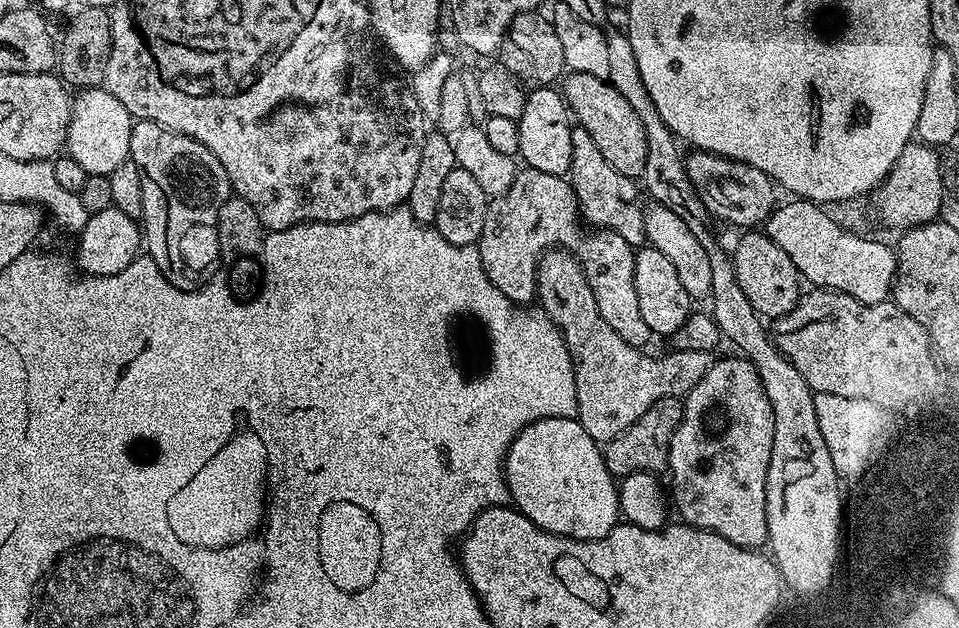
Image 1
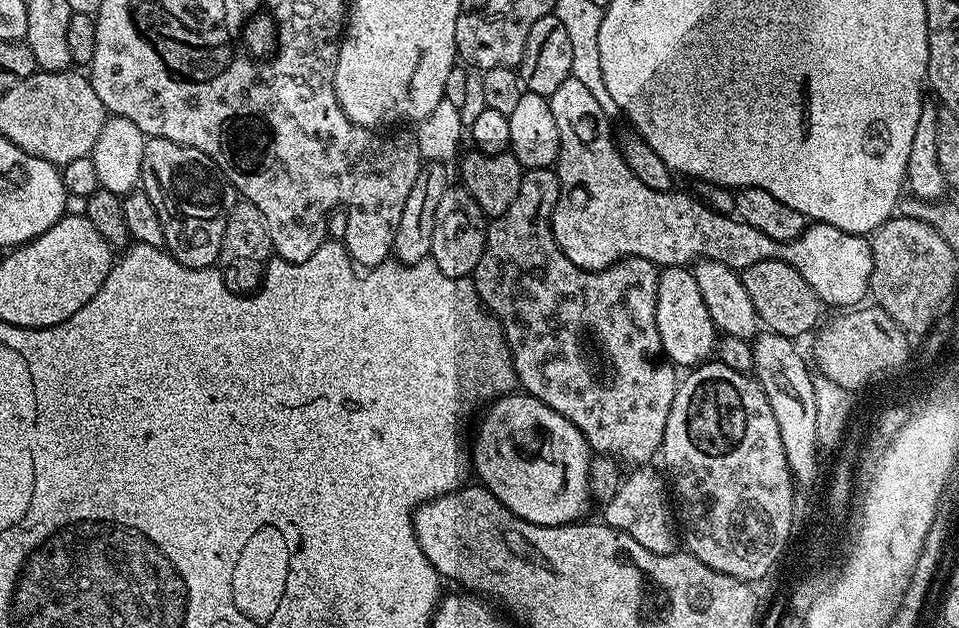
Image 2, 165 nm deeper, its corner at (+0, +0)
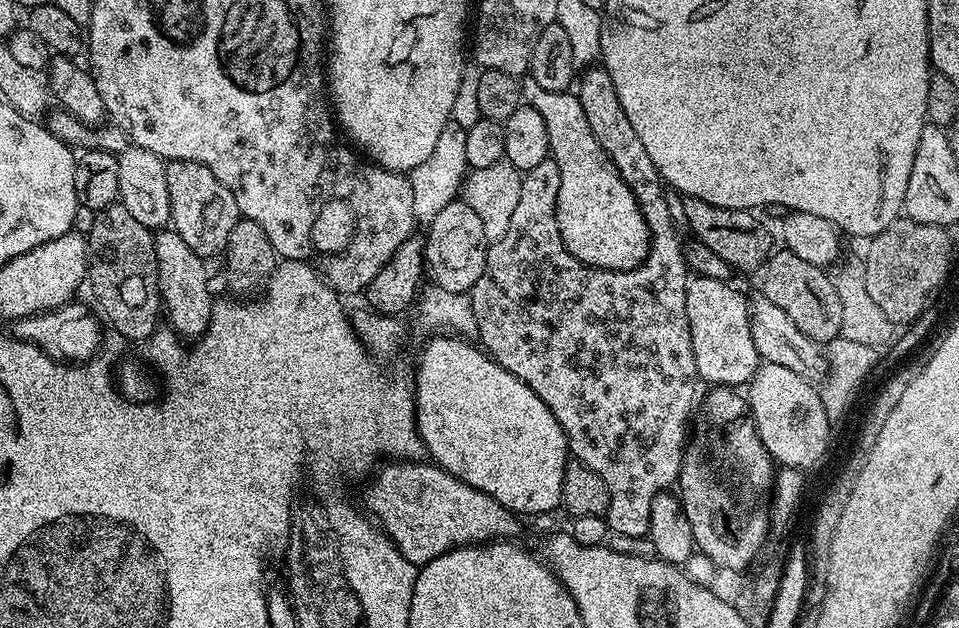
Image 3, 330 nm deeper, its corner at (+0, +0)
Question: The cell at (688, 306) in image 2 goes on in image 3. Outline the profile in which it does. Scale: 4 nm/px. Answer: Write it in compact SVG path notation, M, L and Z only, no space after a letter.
M693 275L686 286L686 318L690 322L690 342L694 346L694 362L696 363L696 374L701 381L704 380L708 386L744 386L752 379L755 372L760 369L761 359L758 354L758 346L754 346L754 334L752 333L752 314L750 311L749 297L744 297L736 288L731 288L728 280L718 278L706 278L705 276Z

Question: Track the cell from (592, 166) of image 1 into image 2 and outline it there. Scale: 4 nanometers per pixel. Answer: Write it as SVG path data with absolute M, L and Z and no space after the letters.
M574 76L566 78L566 82L562 82L558 90L554 90L554 94L548 97L548 105L554 114L560 139L558 158L554 165L558 191L552 211L552 233L562 254L566 254L566 258L570 258L570 262L574 262L574 266L582 271L601 272L630 256L637 256L664 268L688 266L697 260L713 260L737 270L754 266L754 262L778 260L782 256L785 262L794 266L794 270L798 270L798 274L802 274L802 278L806 278L810 290L814 290L821 305L833 304L836 310L848 310L859 305L863 296L869 295L868 283L874 262L872 245L865 237L838 230L838 226L812 222L798 238L787 241L783 245L784 252L780 252L781 241L770 238L770 234L762 234L762 230L754 230L754 226L731 215L723 216L722 213L699 204L694 197L687 196L684 192L650 190L650 186L646 186L646 182L642 182L642 178L638 178L624 161L614 136L612 140L610 119L598 106L597 99Z

